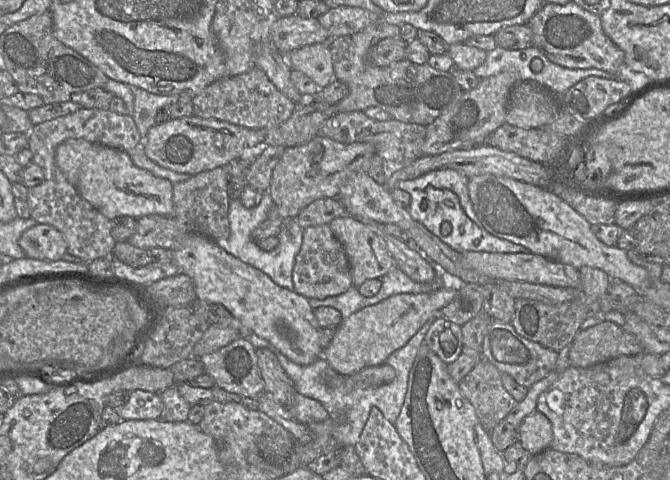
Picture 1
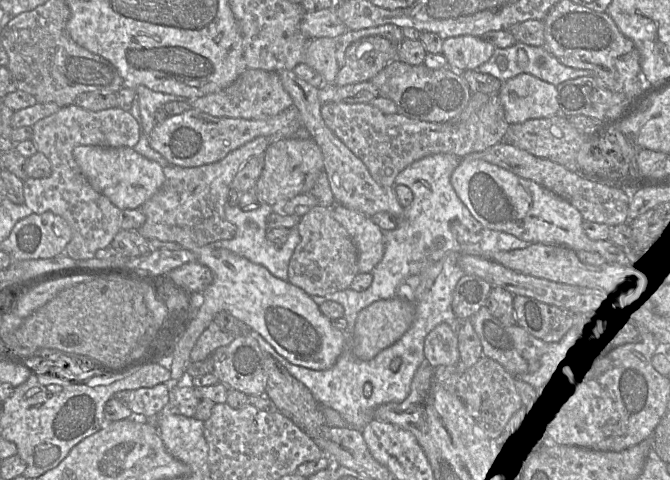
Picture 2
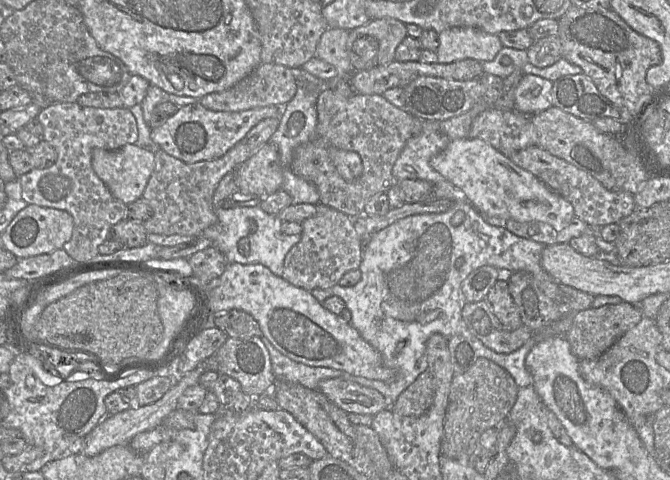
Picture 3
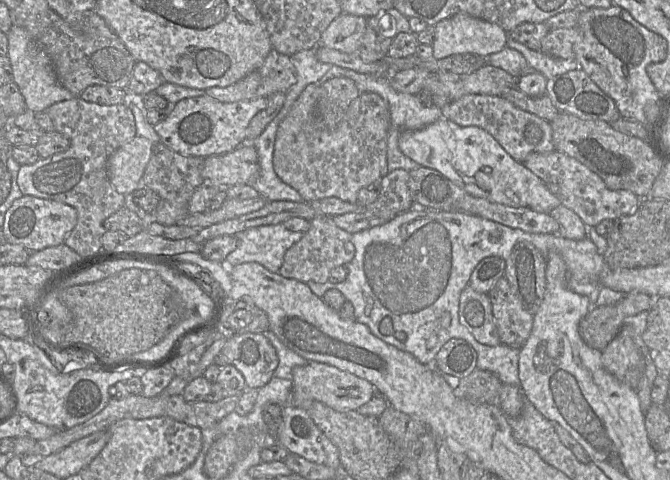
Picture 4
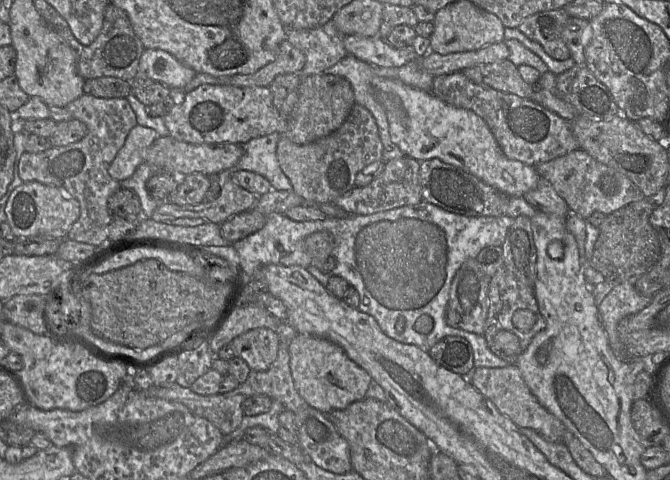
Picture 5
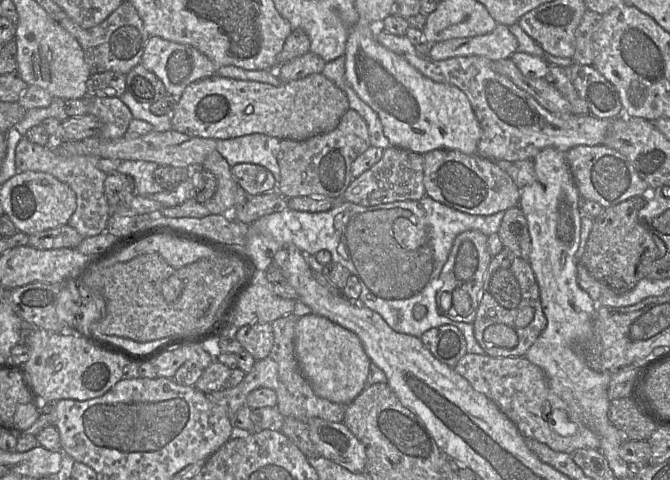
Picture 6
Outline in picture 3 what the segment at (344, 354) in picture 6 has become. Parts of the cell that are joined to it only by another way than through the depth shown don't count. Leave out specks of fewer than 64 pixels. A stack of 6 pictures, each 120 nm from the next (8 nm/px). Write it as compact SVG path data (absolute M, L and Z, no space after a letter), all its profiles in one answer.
M341 377L320 381L317 390L346 413L375 416L380 411L389 409L391 405L376 389Z

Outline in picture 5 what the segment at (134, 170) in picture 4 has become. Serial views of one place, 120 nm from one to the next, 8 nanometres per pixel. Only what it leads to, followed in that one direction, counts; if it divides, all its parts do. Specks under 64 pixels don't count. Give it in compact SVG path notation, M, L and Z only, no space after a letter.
M137 124L129 132L123 147L108 168L110 176L121 182L130 178L144 162L143 150L149 147L159 134L152 128Z

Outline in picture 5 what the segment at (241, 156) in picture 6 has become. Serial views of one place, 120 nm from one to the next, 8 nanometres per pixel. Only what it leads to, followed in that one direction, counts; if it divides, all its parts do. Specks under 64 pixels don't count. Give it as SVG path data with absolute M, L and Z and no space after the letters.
M278 132L251 139L243 144L244 154L236 169L258 173L265 177L275 190L293 191L292 184L282 171L277 157Z

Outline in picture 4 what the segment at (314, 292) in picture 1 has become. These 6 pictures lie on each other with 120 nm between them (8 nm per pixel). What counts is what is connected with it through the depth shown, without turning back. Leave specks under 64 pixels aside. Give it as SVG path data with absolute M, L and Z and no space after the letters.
M317 216L310 221L310 229L285 253L279 274L284 278L304 283L315 281L325 283L330 272L337 266L347 266L355 255L352 234L338 227L330 216Z

